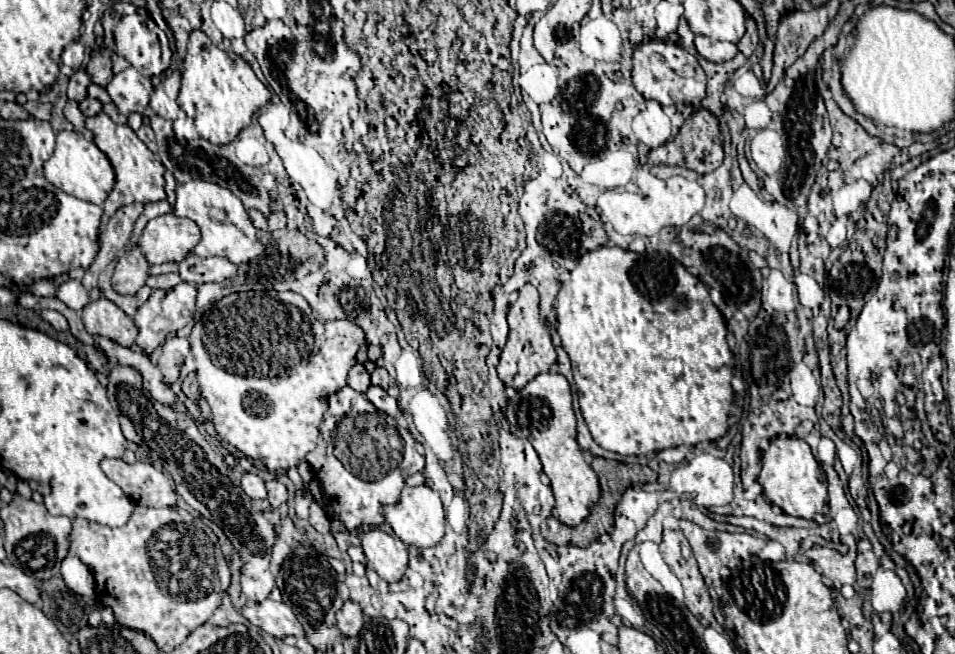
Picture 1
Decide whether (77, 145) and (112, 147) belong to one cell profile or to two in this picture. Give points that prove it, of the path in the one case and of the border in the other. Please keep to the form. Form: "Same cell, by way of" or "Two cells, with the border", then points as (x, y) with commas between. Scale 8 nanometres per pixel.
Two cells, with the border (90, 137), (94, 144), (106, 154), (115, 172), (114, 187), (101, 206)

